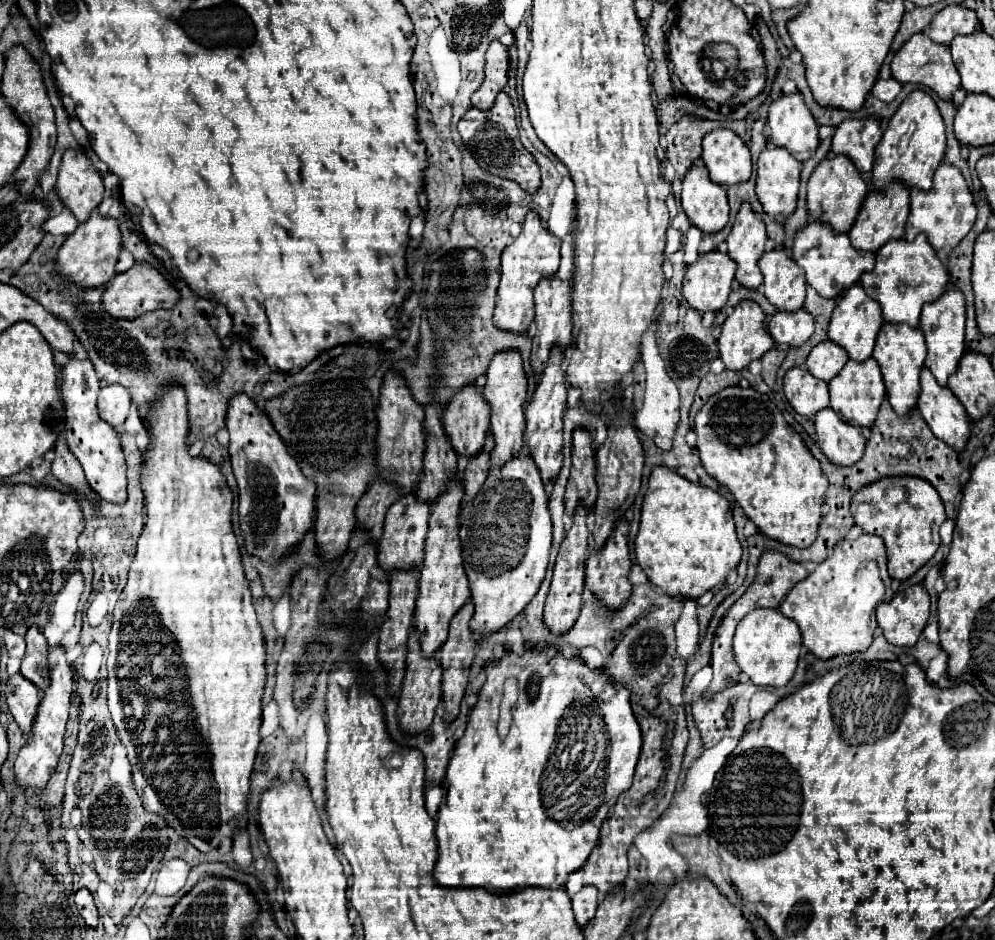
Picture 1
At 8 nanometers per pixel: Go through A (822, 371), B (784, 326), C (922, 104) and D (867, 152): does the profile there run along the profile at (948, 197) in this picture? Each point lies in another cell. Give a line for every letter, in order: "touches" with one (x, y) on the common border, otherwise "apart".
A: apart
B: apart
C: touches (932, 180)
D: apart

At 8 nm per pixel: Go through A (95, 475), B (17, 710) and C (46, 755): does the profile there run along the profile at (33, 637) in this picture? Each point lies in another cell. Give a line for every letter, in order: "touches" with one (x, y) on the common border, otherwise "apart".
A: apart
B: touches (30, 681)
C: touches (48, 670)

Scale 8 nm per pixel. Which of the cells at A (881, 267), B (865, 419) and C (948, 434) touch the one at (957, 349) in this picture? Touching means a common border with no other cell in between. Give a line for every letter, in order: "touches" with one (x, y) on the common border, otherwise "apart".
A: touches (931, 301)
B: apart
C: touches (933, 376)

